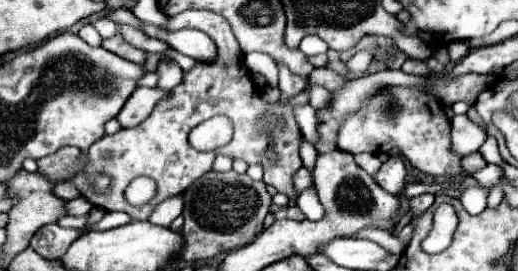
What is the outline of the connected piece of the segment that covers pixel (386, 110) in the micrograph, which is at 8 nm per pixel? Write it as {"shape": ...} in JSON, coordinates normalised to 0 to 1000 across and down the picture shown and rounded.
{"shape":[[[809,325],[732,332],[689,421],[666,435],[651,524],[662,561],[678,568],[763,546],[797,620],[828,649],[902,649],[890,620],[890,576],[871,546],[871,450],[855,421],[855,384]]]}

